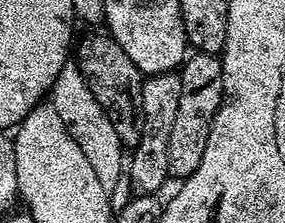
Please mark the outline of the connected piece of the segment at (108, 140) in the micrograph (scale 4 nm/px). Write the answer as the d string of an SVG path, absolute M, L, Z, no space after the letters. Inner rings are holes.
M75 58L66 59L48 94L48 99L66 125L68 133L74 138L74 142L78 144L94 168L104 191L109 195L115 194L115 190L120 185L121 177L124 177L126 167L126 157L122 155L124 146L119 135L116 134L115 127L112 126L112 121L105 114L104 109L100 107L100 103L97 102L92 91L89 90L87 81L84 79Z

